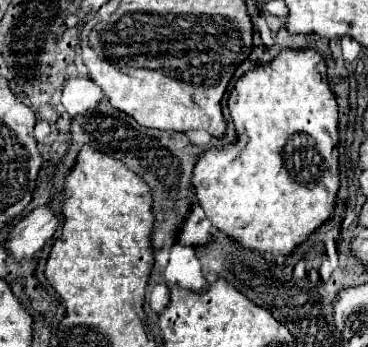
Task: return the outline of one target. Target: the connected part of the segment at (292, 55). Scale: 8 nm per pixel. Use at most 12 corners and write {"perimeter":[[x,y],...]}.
{"perimeter":[[312,49],[228,97],[198,155],[212,225],[288,255],[334,209],[338,105]]}

